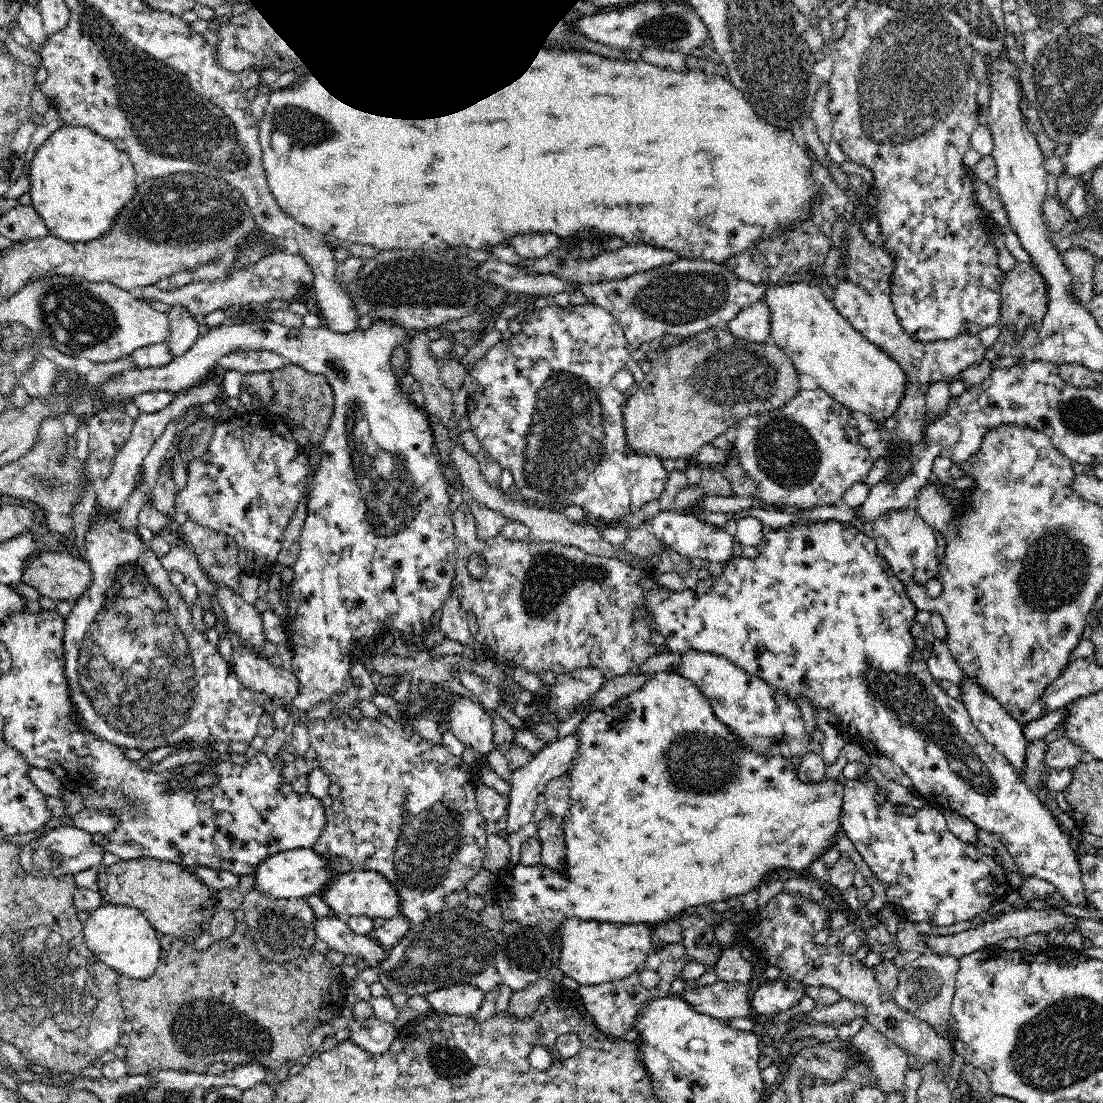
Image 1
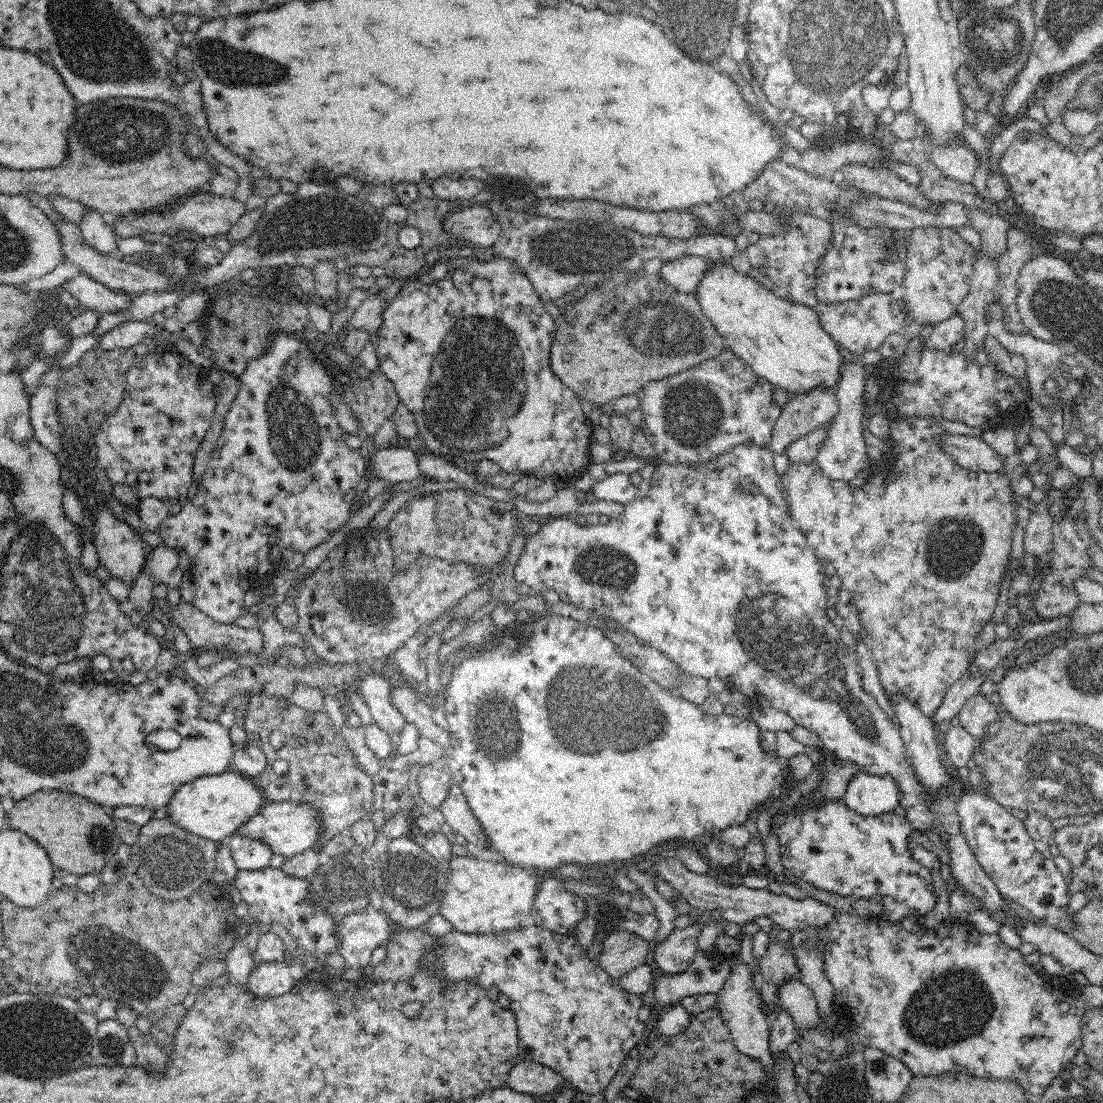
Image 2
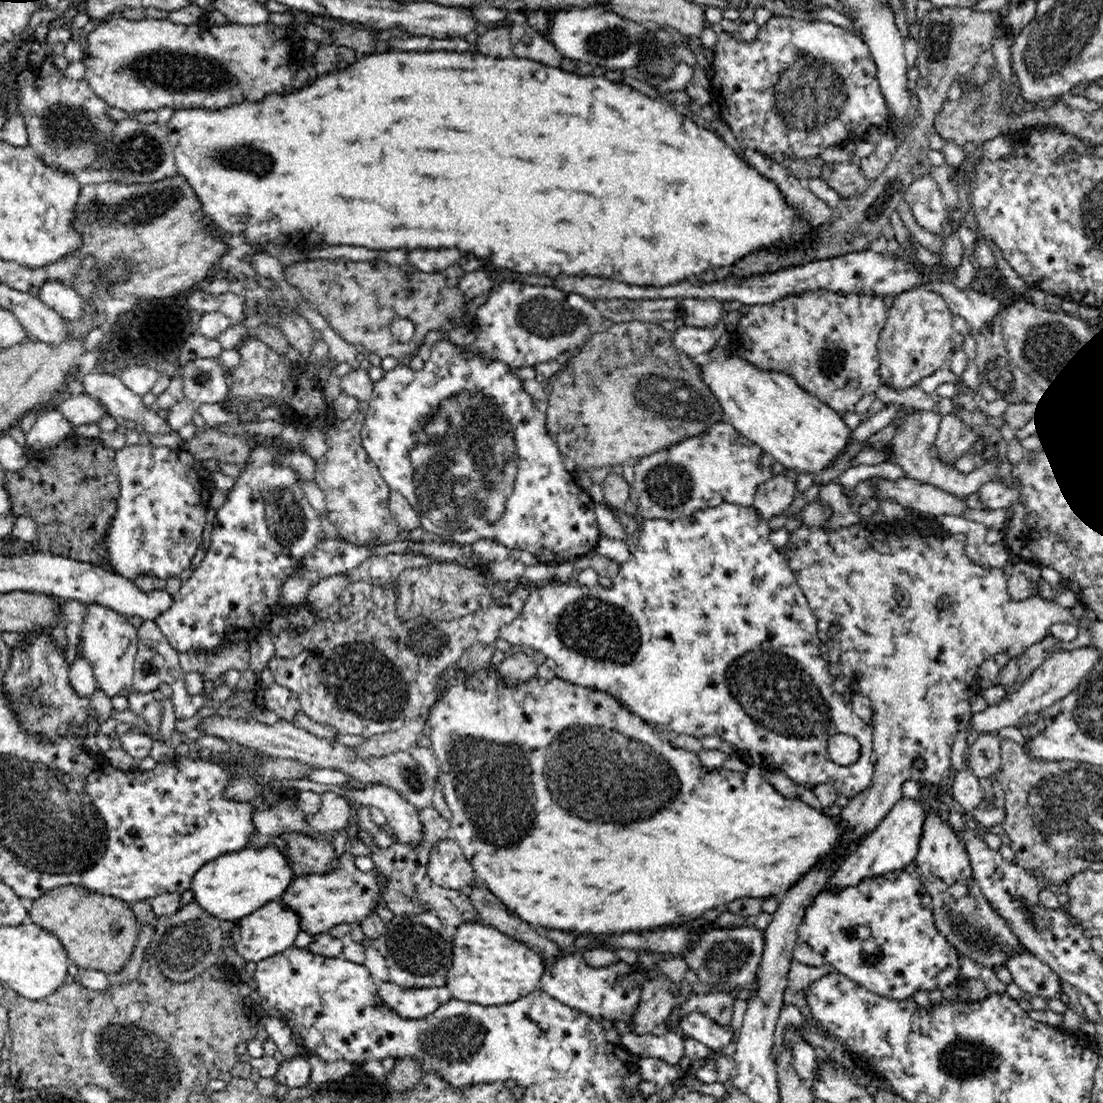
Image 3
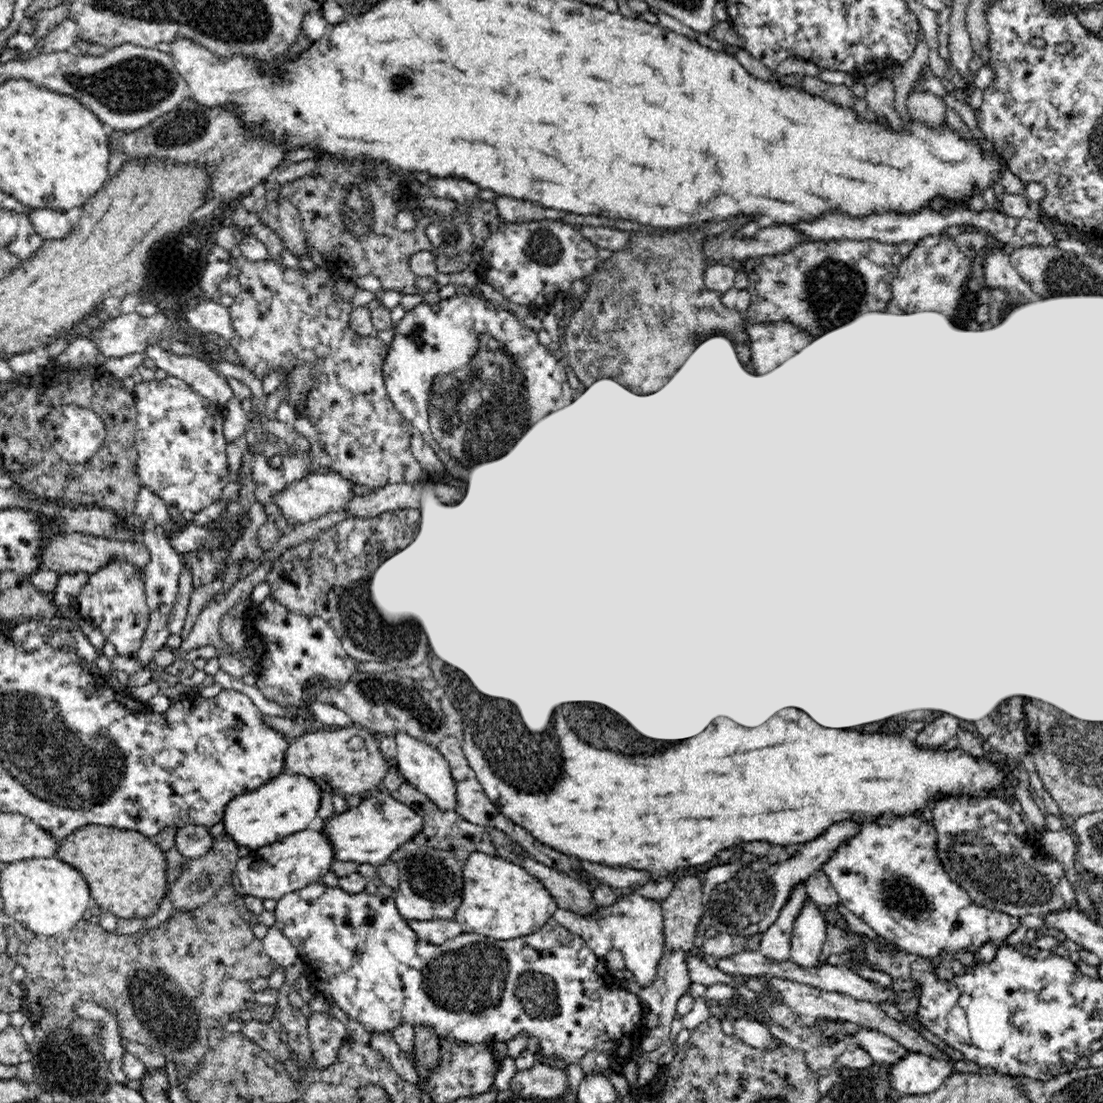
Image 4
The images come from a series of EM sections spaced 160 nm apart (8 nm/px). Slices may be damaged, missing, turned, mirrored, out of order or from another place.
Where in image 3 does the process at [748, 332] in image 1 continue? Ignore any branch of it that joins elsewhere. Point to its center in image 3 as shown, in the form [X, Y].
[692, 340]

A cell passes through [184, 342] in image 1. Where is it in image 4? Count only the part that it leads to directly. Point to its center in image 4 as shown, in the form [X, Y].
[50, 224]

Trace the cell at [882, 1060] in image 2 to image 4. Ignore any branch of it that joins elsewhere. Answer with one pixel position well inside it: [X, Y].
[917, 1074]

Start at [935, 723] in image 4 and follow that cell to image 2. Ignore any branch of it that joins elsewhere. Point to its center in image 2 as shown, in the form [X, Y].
[869, 794]

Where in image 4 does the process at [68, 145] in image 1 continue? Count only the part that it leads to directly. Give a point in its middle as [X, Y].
[46, 150]

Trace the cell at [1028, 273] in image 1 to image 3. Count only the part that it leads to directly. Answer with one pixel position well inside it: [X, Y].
[918, 334]

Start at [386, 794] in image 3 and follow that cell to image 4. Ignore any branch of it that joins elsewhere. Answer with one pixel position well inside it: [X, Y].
[424, 766]

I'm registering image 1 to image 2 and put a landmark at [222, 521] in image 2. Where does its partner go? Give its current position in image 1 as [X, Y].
[318, 587]

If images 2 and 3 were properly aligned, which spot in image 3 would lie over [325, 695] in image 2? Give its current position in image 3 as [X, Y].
[326, 775]

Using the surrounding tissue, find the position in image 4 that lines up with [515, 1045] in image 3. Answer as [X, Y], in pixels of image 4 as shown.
[531, 979]

